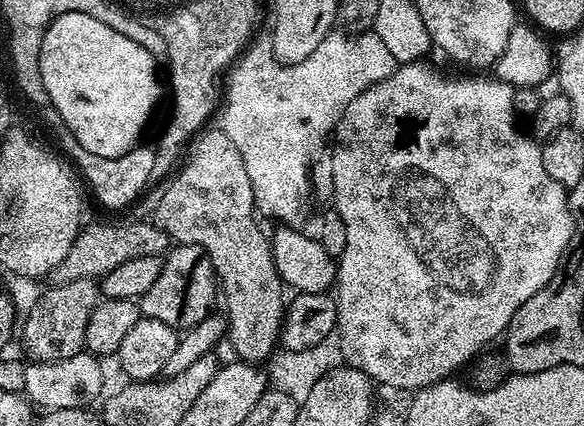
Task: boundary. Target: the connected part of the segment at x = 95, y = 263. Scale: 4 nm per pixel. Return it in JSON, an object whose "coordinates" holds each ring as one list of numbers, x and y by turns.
{"coordinates":[[138,219,135,225,90,225,87,224,79,233,72,251,60,259,60,263,48,275,54,285,72,283,76,279,100,279,108,271,120,267,128,259,144,255,162,255,171,248,170,236,150,219]]}

